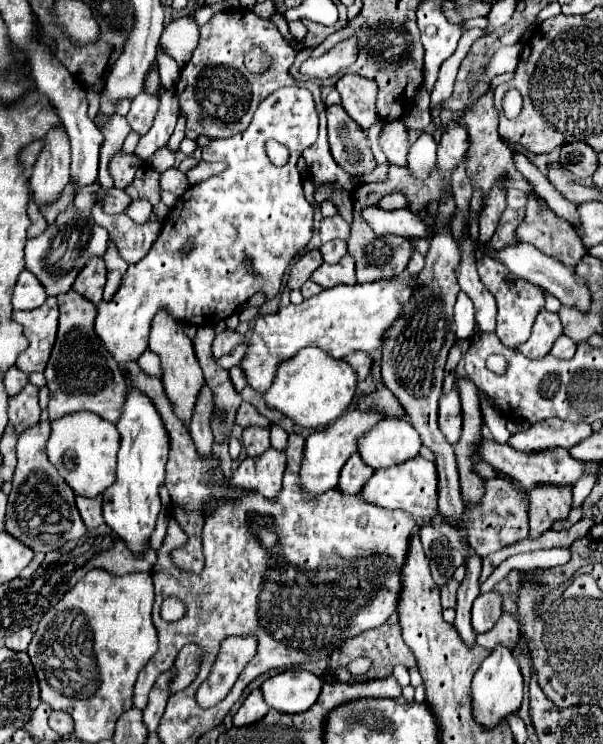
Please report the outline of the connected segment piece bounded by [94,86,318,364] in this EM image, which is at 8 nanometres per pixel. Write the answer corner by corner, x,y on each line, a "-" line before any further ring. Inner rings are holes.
290,86
290,88
278,88
274,94
270,94
270,96
258,106
258,110
256,110
256,114
254,114
254,118
252,118
252,124
250,124
244,132
240,132
240,134
236,134
236,136
232,136
232,138
212,140
206,148
202,148
202,160
206,160
206,162
224,160
224,162
228,164
228,168
226,168
224,172
220,172
220,174
216,174
216,176
212,176
212,178
200,182
200,184
190,186
190,188
184,192
184,196
180,196
180,200
176,202
176,206
174,206
174,208
170,210
170,214
166,216
158,240
152,244
152,248
150,248
150,252
144,256
144,260
140,260
140,262
128,266
128,270
126,270
126,274
124,274
124,278
122,278
122,284
120,284
118,292
112,296
112,300
108,300
108,302
102,300
102,302
96,306
96,308
98,308
98,316
96,316
96,320
94,320
94,332
96,332
96,336
100,336
100,342
104,344
104,348
108,348
108,352
114,356
114,360
120,360
120,364
138,360
138,356
148,348
148,332
150,332
150,326
152,326
152,318
154,318
156,312
158,312
160,308
164,308
164,306
168,308
168,312
170,312
172,316
176,316
176,320
182,320
182,322
188,324
188,326
212,326
212,318
214,318
214,326
216,326
218,322
222,322
222,320
226,320
228,316
232,316
232,314
234,314
250,296
254,296
258,290
262,290
268,298
274,298
274,296
278,294
286,266
290,264
290,260
294,258
294,254
298,254
298,252
310,242
310,238
312,238
312,204
310,204
310,202
306,200
306,196
304,196
302,178
300,178
300,174
298,174
298,170
296,170
296,160
300,158
300,154
302,154
304,148
308,148
310,144
316,142
316,138
318,138
318,114
316,114
316,106
314,106
314,100
312,100
310,90
298,88
298,86
-
268,138
278,140
280,144
284,144
284,146
290,150
290,160
288,160
284,166
274,166
274,164
270,162
270,158
268,158
268,154
266,154
266,148
264,148
264,144
266,144
-
246,258
252,258
254,270
258,272
258,276
252,276
252,274
246,270
246,264
244,264

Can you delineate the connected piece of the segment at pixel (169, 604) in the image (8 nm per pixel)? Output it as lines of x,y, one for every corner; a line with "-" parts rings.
178,598
164,600
164,604
162,604
162,618
164,620
178,620
180,616
184,616
184,604
180,604

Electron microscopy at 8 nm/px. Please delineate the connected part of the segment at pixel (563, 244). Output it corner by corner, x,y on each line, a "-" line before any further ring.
528,196
528,202
526,202
526,218
516,228
516,240
518,242
530,242
530,244
534,244
544,254
560,260
568,268
576,268
576,264
586,254
586,248
582,246
580,238
572,230
572,226
568,226
568,222
564,222
558,214
554,214
552,208
544,200
536,200
536,196

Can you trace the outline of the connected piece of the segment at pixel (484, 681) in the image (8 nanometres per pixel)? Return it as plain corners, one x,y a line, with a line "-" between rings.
496,646
490,656
482,662
478,668
474,680
472,680
472,706
474,706
474,716
480,724
486,728
494,728
500,724
510,712
516,712
522,704
522,672
520,666
512,654
510,648

